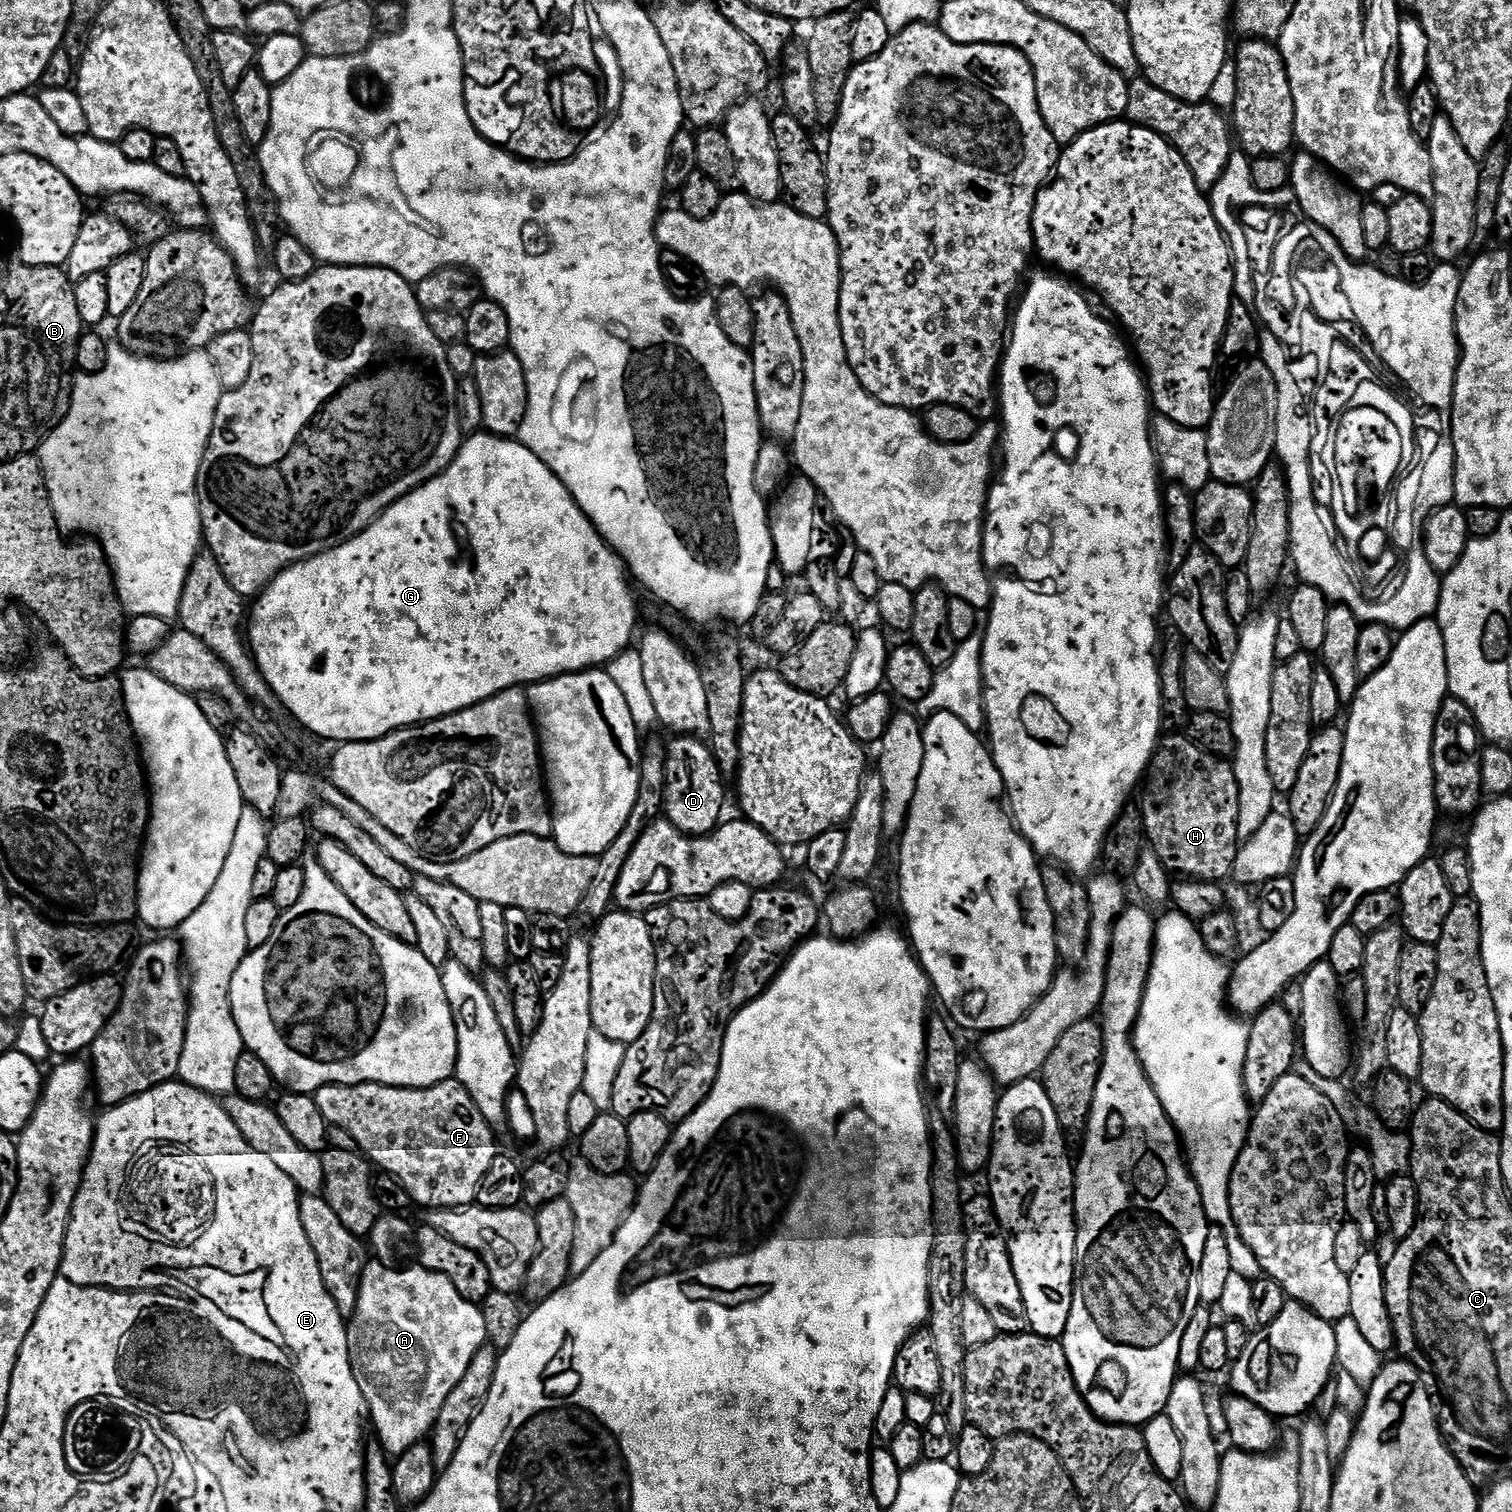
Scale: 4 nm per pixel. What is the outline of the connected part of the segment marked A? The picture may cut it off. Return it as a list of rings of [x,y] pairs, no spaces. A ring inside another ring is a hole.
[[[379,1262],[365,1263],[364,1273],[360,1276],[358,1306],[347,1325],[352,1373],[362,1390],[362,1398],[366,1405],[367,1415],[370,1417],[371,1427],[373,1424],[377,1434],[380,1435],[377,1436],[378,1443],[392,1458],[410,1450],[410,1446],[421,1443],[431,1433],[433,1426],[436,1425],[438,1410],[442,1410],[442,1402],[446,1402],[446,1398],[450,1398],[450,1390],[454,1390],[454,1386],[458,1386],[458,1382],[462,1382],[462,1374],[466,1374],[466,1370],[470,1370],[470,1362],[474,1362],[474,1354],[478,1354],[478,1350],[485,1347],[488,1338],[486,1324],[480,1313],[481,1305],[472,1304],[466,1298],[462,1298],[462,1294],[458,1294],[458,1290],[454,1290],[454,1284],[448,1278],[419,1266],[408,1268],[405,1272],[395,1272],[394,1269],[395,1267]]]

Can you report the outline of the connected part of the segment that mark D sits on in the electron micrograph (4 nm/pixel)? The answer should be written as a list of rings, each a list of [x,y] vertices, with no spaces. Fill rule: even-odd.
[[[676,736],[666,751],[666,790],[663,815],[685,836],[709,836],[722,823],[724,812],[724,784],[712,749],[695,736]],[[721,780],[721,781],[720,781]]]

